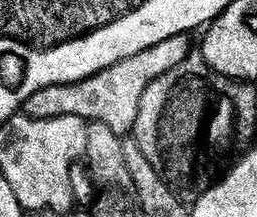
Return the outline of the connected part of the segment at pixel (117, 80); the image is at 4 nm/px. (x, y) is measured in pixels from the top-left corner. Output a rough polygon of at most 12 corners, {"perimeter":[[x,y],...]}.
{"perimeter":[[171,36],[81,82],[43,88],[28,118],[79,116],[113,134],[137,123],[143,92],[189,58]]}

